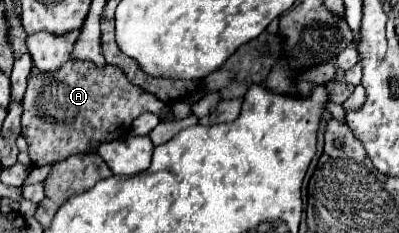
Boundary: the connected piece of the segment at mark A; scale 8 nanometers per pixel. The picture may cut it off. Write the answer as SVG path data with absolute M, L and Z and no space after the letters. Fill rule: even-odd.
M69 59L53 73L41 73L33 67L23 97L21 133L27 139L31 163L43 167L63 161L69 155L91 153L101 143L125 137L133 119L147 111L159 115L161 121L176 120L172 113L169 118L165 117L171 109L151 93L131 85L121 69L111 65L99 69L91 61Z

